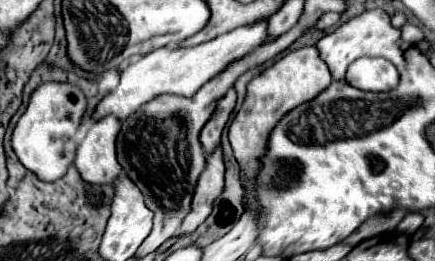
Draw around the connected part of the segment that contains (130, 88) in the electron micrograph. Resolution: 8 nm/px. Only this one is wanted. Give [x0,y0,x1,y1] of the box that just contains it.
[92,20,268,120]

